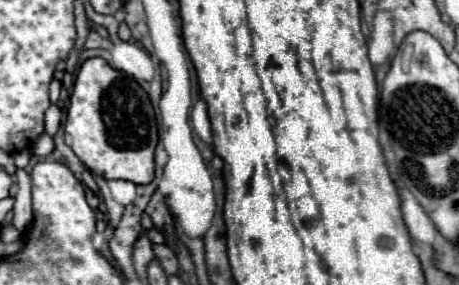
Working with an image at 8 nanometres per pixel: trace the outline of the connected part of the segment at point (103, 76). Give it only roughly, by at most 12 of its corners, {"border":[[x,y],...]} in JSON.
{"border":[[105,59],[75,79],[65,143],[105,179],[155,177],[143,87]]}

